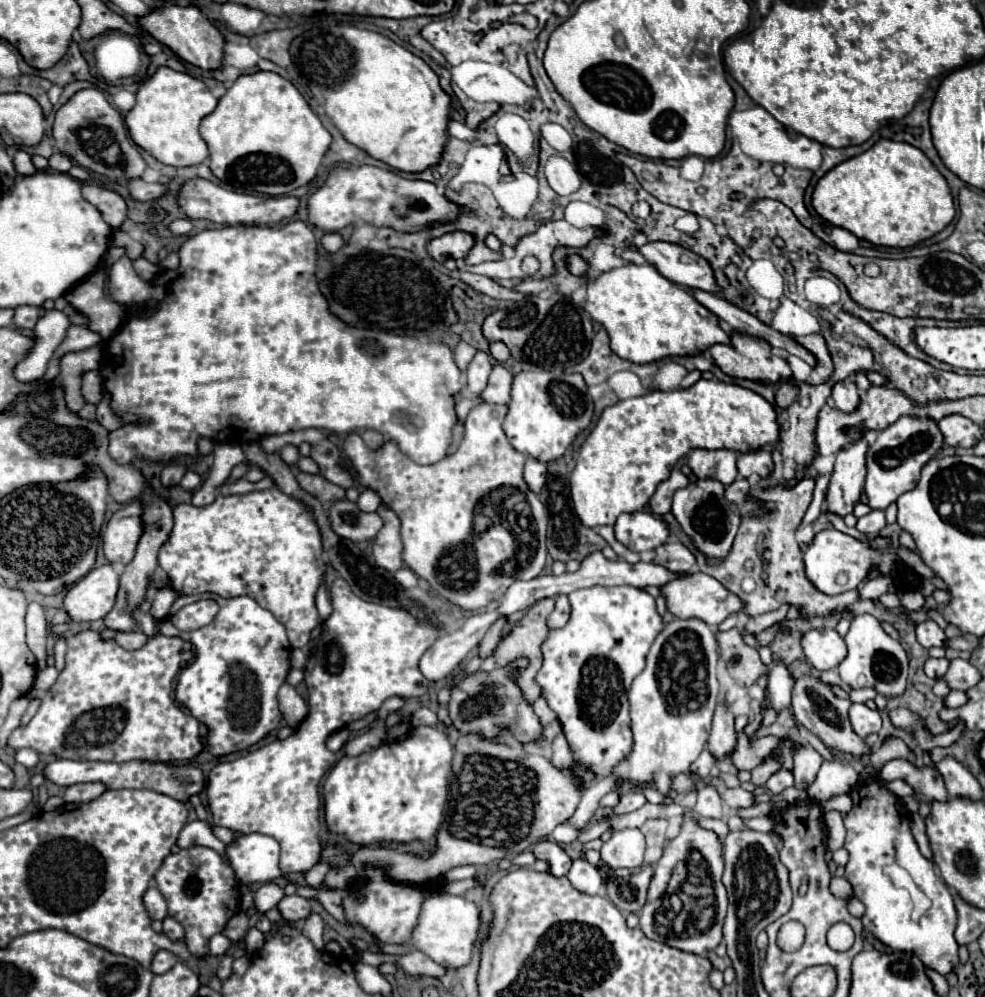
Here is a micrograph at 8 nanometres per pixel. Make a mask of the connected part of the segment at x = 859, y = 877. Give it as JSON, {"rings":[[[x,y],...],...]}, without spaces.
{"rings":[[[875,778],[859,784],[853,792],[853,808],[845,816],[845,848],[849,850],[849,862],[845,866],[845,880],[851,884],[855,896],[865,904],[863,928],[877,936],[885,946],[907,950],[917,954],[923,964],[939,974],[951,972],[959,964],[955,942],[955,924],[957,912],[953,904],[953,896],[947,890],[947,884],[933,874],[933,908],[919,920],[911,920],[911,900],[909,892],[897,888],[889,876],[883,874],[883,866],[891,862],[889,850],[889,834],[893,830],[901,830],[901,824],[909,826],[909,814],[899,802],[895,794],[891,794],[883,780]]]}

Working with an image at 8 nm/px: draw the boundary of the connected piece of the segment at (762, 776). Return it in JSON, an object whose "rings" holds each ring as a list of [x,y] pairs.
{"rings":[[[781,738],[781,740],[779,740],[779,752],[767,756],[763,762],[759,762],[759,764],[751,770],[751,776],[753,776],[751,782],[753,782],[755,786],[765,786],[765,782],[769,780],[769,776],[773,776],[775,772],[781,770],[781,766],[783,766],[783,744],[785,744],[785,740],[787,740],[787,738]]]}

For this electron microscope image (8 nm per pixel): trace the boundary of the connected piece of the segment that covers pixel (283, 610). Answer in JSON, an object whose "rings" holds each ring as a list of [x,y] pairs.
{"rings":[[[269,488],[269,490],[255,490],[249,494],[231,494],[231,496],[217,496],[213,504],[197,508],[193,504],[179,504],[175,506],[175,530],[171,530],[167,542],[161,546],[159,550],[159,566],[167,572],[167,576],[171,578],[171,586],[177,594],[203,594],[203,592],[211,592],[223,598],[237,598],[237,596],[249,596],[253,598],[259,606],[263,606],[265,610],[271,610],[273,616],[285,626],[289,642],[293,648],[301,648],[305,650],[307,642],[309,642],[309,634],[311,630],[319,624],[319,614],[315,608],[315,594],[321,586],[321,578],[325,574],[325,562],[323,562],[323,544],[321,544],[321,532],[319,526],[313,522],[313,514],[309,514],[309,506],[305,506],[301,500],[283,494],[279,488]]]}

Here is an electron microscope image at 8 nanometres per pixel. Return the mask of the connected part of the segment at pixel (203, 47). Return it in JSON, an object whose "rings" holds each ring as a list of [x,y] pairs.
{"rings":[[[165,2],[161,8],[155,8],[149,14],[139,16],[139,24],[155,40],[169,46],[185,62],[199,66],[203,70],[213,70],[213,68],[221,66],[225,40],[219,34],[219,30],[201,14],[201,10],[197,6],[177,6],[177,4]]]}

